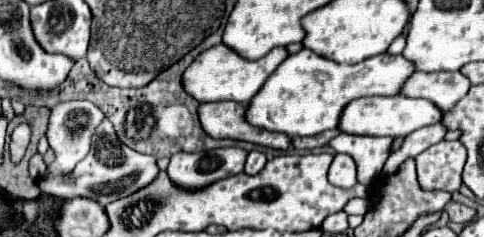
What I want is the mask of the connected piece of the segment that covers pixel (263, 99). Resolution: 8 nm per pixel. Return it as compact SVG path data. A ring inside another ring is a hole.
M302 49L288 55L288 59L282 61L282 65L278 65L278 69L266 79L266 85L262 85L262 89L250 99L246 105L246 121L258 129L284 133L288 137L312 137L326 129L336 129L340 111L346 103L360 97L396 95L412 73L412 63L402 55L382 53L354 65L340 65L312 53L310 49ZM316 71L328 73L330 77L318 83L314 81Z

